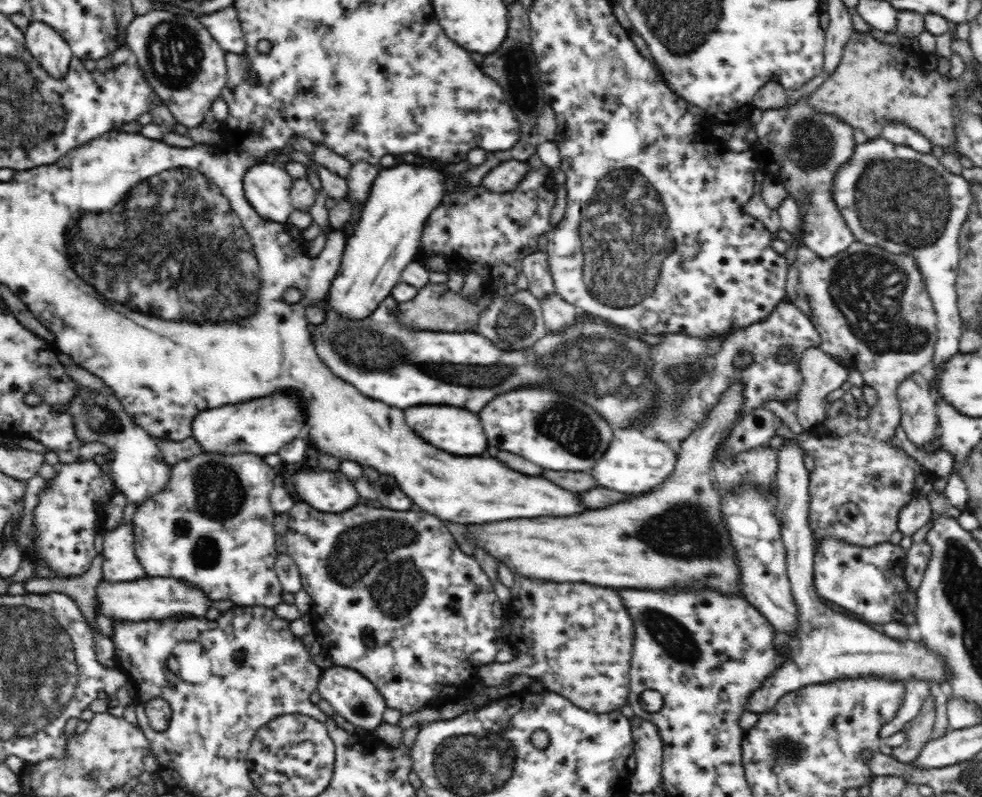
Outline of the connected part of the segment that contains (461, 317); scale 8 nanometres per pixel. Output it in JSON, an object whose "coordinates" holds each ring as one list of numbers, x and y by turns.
{"coordinates":[[428,282,424,288,419,288,417,294,408,302,399,303,398,317,402,326,410,330,442,330,457,332,473,330,479,319,479,314,491,303,493,296,485,295,478,303,470,303,462,293,454,293,447,284]]}

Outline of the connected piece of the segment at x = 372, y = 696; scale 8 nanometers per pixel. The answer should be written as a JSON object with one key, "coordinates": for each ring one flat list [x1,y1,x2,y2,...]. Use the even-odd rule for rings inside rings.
{"coordinates":[[333,666,320,674,316,689,320,691,321,698,334,707,337,714,355,725,356,728,373,732,383,723,382,716,384,716,384,710,387,708,386,701,378,692,376,686,360,672,345,667]]}

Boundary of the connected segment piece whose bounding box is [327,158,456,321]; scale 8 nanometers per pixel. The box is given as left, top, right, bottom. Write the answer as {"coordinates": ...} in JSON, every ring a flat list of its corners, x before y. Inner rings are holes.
{"coordinates":[[429,158,425,162,426,165,415,165,402,161,383,168,374,180,356,228,347,238,339,269,327,294,327,301,340,319,362,321,374,314,380,302,401,282,404,268,418,259,424,223,432,210,443,201,448,180,456,178,446,170,427,165,433,162,442,167,448,166,449,162]]}

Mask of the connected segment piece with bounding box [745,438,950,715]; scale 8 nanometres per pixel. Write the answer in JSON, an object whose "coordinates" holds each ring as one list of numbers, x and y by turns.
{"coordinates":[[790,438,785,440,785,443,776,449,778,455,776,484,776,497,778,497,778,504,776,504,776,515,780,517,780,532,784,546,786,547,786,564,787,575,791,584,792,597,794,603,798,607,798,632,790,637,788,652,784,655,784,662,776,668,776,670,764,680,763,684,755,688,751,692,745,704,746,712,755,712,761,715,768,710,772,710,778,704,780,698,800,690,808,684,816,684,822,682,832,682,832,680,840,680,840,678,858,678,860,674,873,674,878,678,892,678,895,680,902,680,908,682,912,678,916,680,924,680,924,682,936,682,936,684,944,684,948,680,947,666,943,662,943,658,935,654,933,650,928,649,924,645,924,641,915,642,911,639,905,641,896,641,876,630,872,630,870,626,866,626,859,620,851,620,840,613,836,613,828,609,823,604,821,598,818,598,817,591,814,584,814,552,815,552,815,538,813,537,811,527,809,526,809,472,804,465,804,458,802,457,802,449,798,447,798,443]]}

